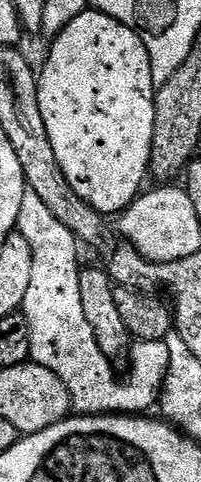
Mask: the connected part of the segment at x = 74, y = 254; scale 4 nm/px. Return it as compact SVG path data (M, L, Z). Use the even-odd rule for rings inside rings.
M25 188L16 229L34 251L34 279L30 279L22 306L23 315L30 323L31 360L54 371L54 375L66 383L72 397L72 408L79 416L147 414L148 408L159 402L170 367L167 340L136 341L130 350L132 374L128 381L119 381L112 370L115 369L113 362L109 361L102 347L98 347L94 327L90 327L90 319L86 319L86 311L82 311L82 246L70 227L57 219L32 189Z

